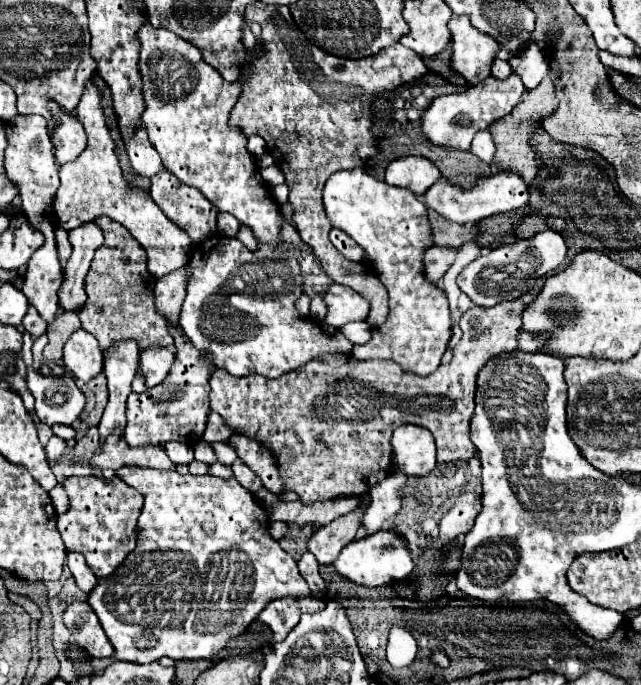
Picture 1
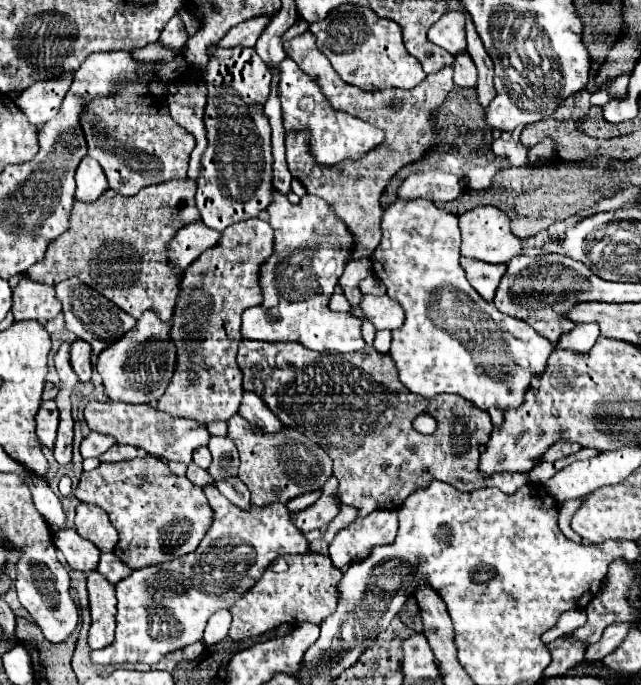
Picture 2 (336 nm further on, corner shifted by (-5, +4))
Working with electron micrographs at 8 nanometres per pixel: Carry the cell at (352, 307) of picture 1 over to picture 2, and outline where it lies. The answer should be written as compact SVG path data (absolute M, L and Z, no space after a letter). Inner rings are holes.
M364 295L360 301L360 309L376 329L392 331L398 329L404 321L402 307L388 295Z

